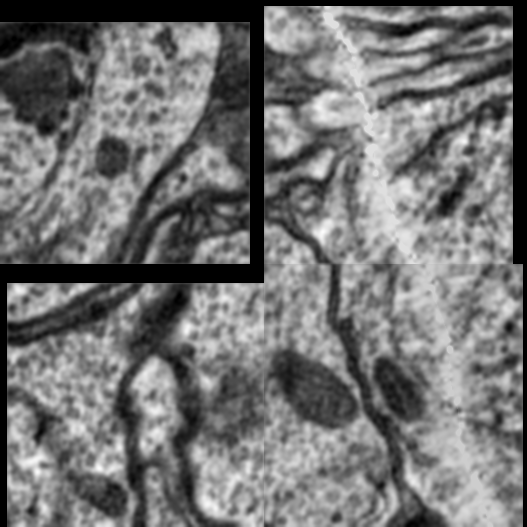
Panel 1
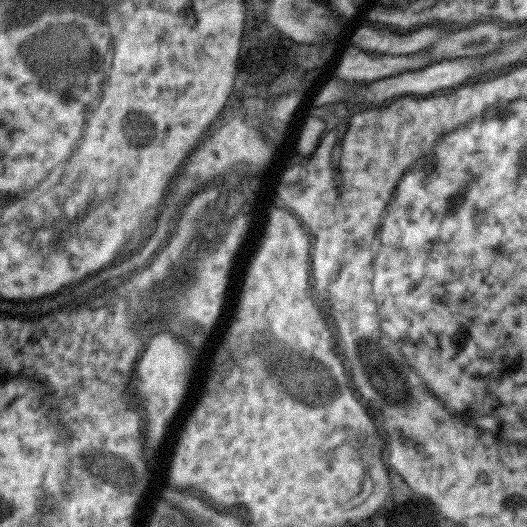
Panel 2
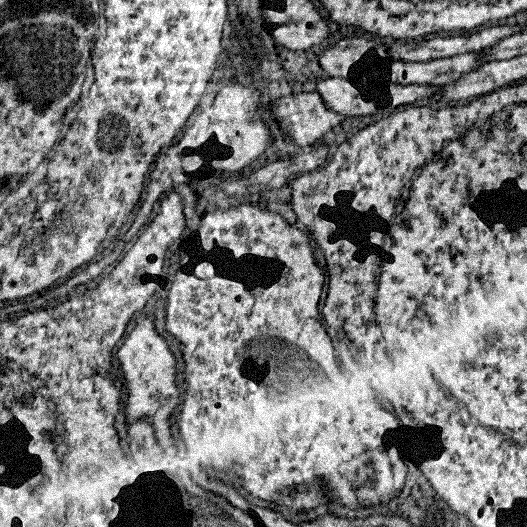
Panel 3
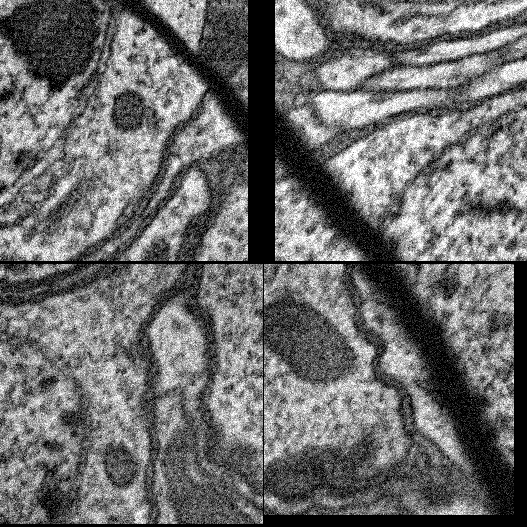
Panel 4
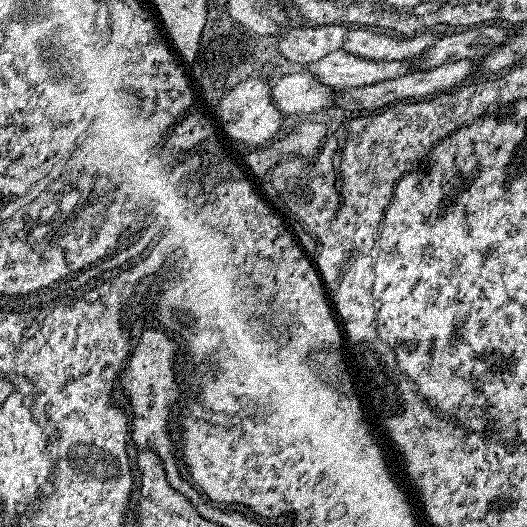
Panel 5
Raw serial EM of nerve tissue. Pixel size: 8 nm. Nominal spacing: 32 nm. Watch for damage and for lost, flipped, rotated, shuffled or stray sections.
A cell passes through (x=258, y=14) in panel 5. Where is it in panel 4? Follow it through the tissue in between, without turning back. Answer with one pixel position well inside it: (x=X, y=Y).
(x=295, y=30)

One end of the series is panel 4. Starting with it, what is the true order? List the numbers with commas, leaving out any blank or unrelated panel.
4, 3, 1, 2, 5

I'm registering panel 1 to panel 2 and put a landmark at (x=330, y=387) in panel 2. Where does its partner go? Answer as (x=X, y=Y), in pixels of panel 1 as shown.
(x=349, y=407)

